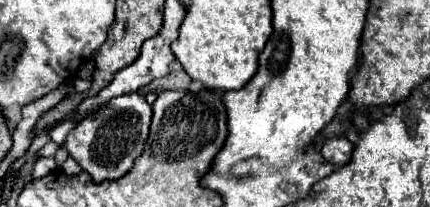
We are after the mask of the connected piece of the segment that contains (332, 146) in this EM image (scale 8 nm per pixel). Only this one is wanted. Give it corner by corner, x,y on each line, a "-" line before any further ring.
345,136
327,138
321,148
321,156
335,166
347,164
351,160
351,154
353,154
353,144

